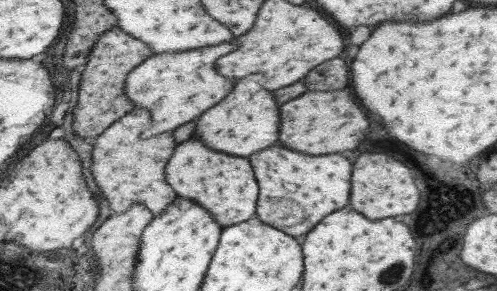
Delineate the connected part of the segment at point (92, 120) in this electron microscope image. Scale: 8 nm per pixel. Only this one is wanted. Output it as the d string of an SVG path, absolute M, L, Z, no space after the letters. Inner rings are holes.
M117 25L99 36L87 55L83 71L80 71L78 97L72 109L72 131L78 137L95 138L96 135L106 130L110 123L114 123L133 109L130 100L122 93L123 81L133 67L146 59L146 55L148 55L146 46L124 33Z

